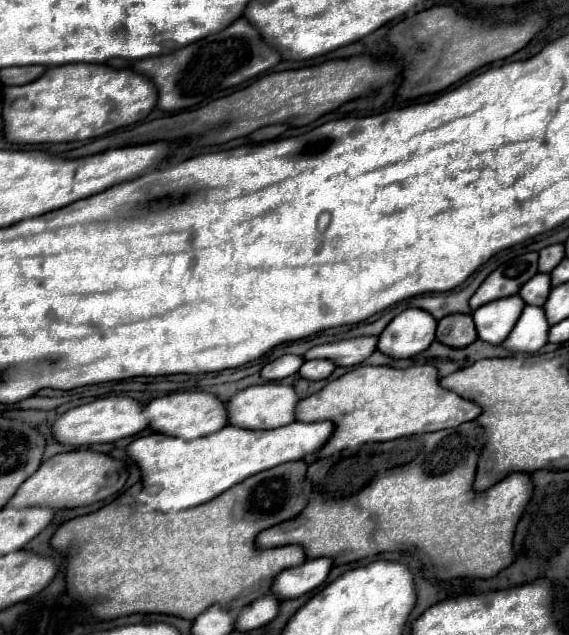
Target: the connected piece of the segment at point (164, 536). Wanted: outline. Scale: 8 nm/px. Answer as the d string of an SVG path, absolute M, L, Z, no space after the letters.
M305 461L279 465L227 489L227 493L221 493L219 497L215 497L215 501L207 501L207 505L169 513L143 513L143 505L131 493L123 493L119 499L111 501L99 511L63 523L53 535L51 545L67 553L69 593L85 601L91 613L101 619L115 619L131 613L165 613L179 615L183 619L195 619L215 603L221 603L237 613L243 605L249 605L261 595L267 595L273 579L281 571L307 561L301 545L275 549L259 549L255 545L255 539L261 531L285 519L297 517L307 507L307 497L301 497L305 473Z

